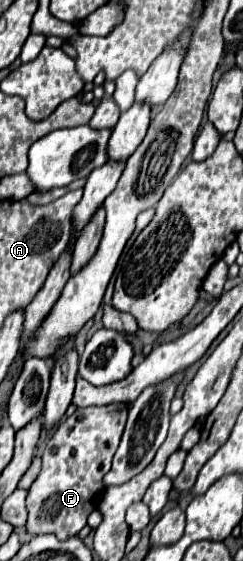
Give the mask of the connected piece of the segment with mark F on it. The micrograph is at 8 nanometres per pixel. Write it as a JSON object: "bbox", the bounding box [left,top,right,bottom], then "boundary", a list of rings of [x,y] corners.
{"bbox":[25,403,127,541],"boundary":[[[125,403],[77,409],[71,417],[57,423],[43,455],[41,471],[27,489],[27,521],[25,531],[31,535],[55,535],[59,541],[75,537],[103,495],[103,475],[111,469],[111,459],[119,447],[127,419]]]}

